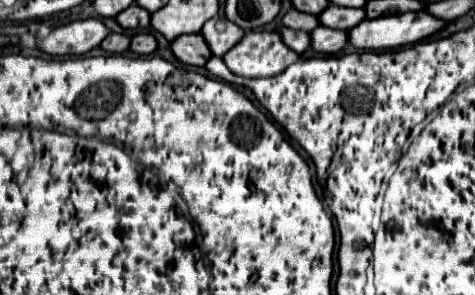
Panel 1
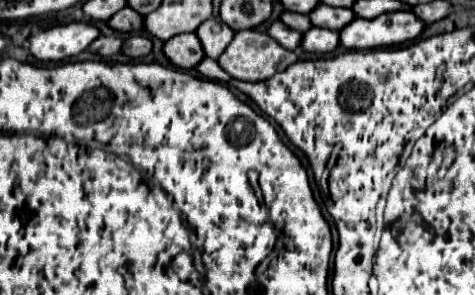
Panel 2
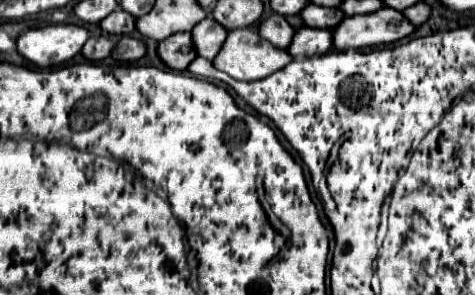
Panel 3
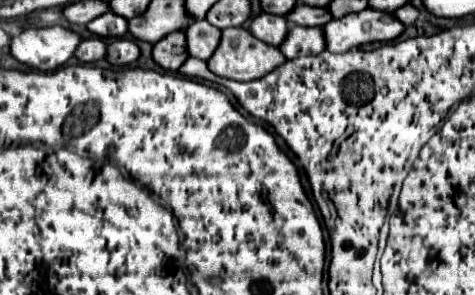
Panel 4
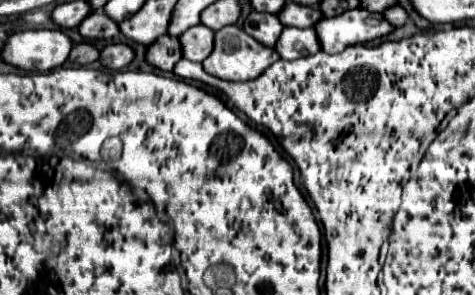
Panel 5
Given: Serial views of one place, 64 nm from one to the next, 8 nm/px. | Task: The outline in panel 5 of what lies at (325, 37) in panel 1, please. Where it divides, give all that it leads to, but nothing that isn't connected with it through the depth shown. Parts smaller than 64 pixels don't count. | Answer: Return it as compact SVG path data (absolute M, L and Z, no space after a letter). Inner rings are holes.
M284 28L280 34L280 40L276 42L276 52L284 60L296 60L310 54L316 54L320 50L318 36L312 28Z

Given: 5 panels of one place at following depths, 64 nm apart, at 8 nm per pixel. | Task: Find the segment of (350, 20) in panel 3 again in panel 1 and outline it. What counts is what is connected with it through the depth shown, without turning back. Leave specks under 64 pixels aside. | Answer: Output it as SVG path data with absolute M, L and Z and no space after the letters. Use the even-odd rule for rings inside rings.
M424 10L380 16L376 20L366 18L356 24L356 28L348 30L348 42L360 50L388 50L418 42L444 28L444 24L444 20L438 20Z

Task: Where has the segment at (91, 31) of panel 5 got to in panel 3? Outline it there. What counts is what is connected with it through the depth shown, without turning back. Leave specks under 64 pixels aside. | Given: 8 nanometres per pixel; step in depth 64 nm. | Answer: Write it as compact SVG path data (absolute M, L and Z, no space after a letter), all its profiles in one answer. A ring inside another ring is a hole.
M120 8L116 12L112 12L112 16L106 16L98 26L102 32L106 32L110 36L130 36L136 30L134 18Z

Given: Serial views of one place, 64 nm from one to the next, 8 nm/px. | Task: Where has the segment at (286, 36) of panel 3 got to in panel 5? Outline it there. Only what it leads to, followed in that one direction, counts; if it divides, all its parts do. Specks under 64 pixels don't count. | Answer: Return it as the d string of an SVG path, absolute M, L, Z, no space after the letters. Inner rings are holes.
M250 12L248 18L244 20L244 32L248 32L252 38L256 38L262 44L270 44L274 46L280 32L282 32L282 24L278 22L278 18L274 14L264 14L264 12Z

